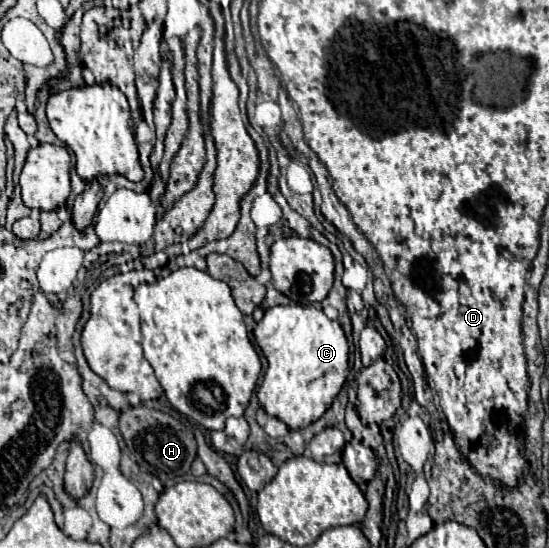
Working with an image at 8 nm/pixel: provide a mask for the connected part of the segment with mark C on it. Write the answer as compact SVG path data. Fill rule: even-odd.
M274 306L264 312L264 318L256 324L254 336L258 346L268 358L268 370L264 372L262 386L258 390L258 400L262 408L270 414L280 418L290 430L306 428L316 422L332 404L336 394L346 382L348 376L348 340L338 320L330 320L322 308L310 306Z

